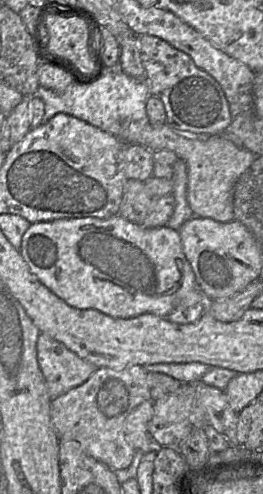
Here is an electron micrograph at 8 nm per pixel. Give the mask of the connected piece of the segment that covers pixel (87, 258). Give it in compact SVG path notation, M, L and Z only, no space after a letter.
M120 214L106 219L84 217L37 222L24 233L19 251L40 282L74 308L95 309L121 319L145 313L167 318L177 307L206 301L183 252L179 231L168 226L145 228Z

